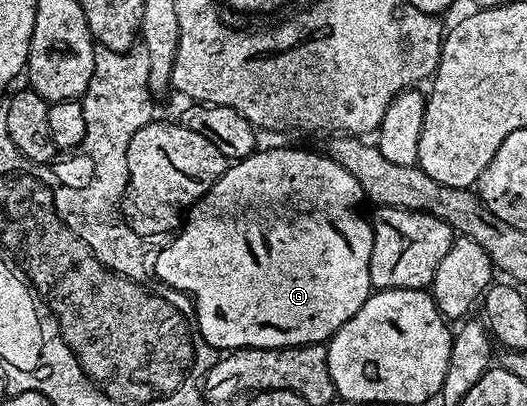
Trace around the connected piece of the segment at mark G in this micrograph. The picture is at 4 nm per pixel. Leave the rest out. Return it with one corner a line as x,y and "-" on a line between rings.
274,147
271,151
255,150
254,154
249,155
247,159
240,159
231,162
227,166
226,171
216,181
216,185
212,185
212,189
208,189
208,193
199,199
193,207
190,208
185,216
184,222
180,230
169,240
170,247
166,247
158,256
153,256
152,270
155,279
159,279
161,283
166,283
170,287
175,287
177,291
184,291
194,301
194,311
198,315
198,324
200,325
200,333
204,337
204,341
208,341
208,345
212,345
219,352
229,353
231,351
239,351
241,347
259,347
260,349
276,349
277,347
302,347
305,343
321,343
325,344
340,329
340,325
344,325
344,321
348,321
356,313
356,309
360,309
360,305
364,305
364,301
372,293
370,285
370,261
373,259
372,241
374,240
374,228
368,215
362,212
362,203
364,204
364,196
360,185
356,181
356,177
352,177
352,173
348,173
348,169
344,169
329,154
322,153
317,155
314,151
297,151
294,147

